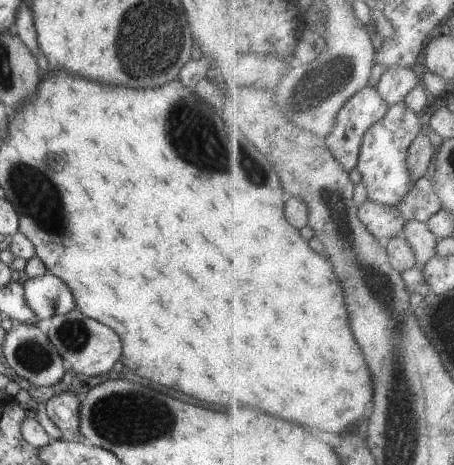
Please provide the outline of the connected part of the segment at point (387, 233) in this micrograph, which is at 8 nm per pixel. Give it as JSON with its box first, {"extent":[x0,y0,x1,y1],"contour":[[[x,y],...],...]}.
{"extent":[359,198,409,242],"contour":[[[370,198],[359,207],[359,213],[366,226],[384,242],[403,236],[409,221],[399,206],[379,203]]]}

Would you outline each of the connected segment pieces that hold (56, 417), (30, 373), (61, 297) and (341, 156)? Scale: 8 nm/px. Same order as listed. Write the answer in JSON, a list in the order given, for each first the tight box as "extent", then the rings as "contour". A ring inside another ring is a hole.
[{"extent":[42,391,81,432],"contour":[[[63,391],[60,392],[60,394],[51,396],[42,407],[46,409],[48,418],[50,418],[60,430],[72,430],[72,432],[76,432],[76,430],[80,428],[79,410],[81,398],[81,395],[76,395],[76,393],[72,391]]]},{"extent":[2,323,66,386],"contour":[[[14,323],[5,334],[2,344],[2,354],[6,357],[8,366],[28,382],[35,386],[52,386],[62,379],[66,368],[63,358],[56,347],[50,342],[47,334],[35,324]]]},{"extent":[21,272,76,320],"contour":[[[50,272],[31,279],[24,277],[21,285],[27,305],[40,320],[66,314],[76,307],[68,285]]]},{"extent":[326,85,391,171],"contour":[[[378,85],[365,86],[352,96],[342,108],[334,130],[327,136],[326,140],[338,160],[341,160],[349,171],[354,170],[361,163],[361,152],[366,134],[376,123],[389,115],[390,109],[391,104],[385,99],[385,96],[382,96]]]}]

